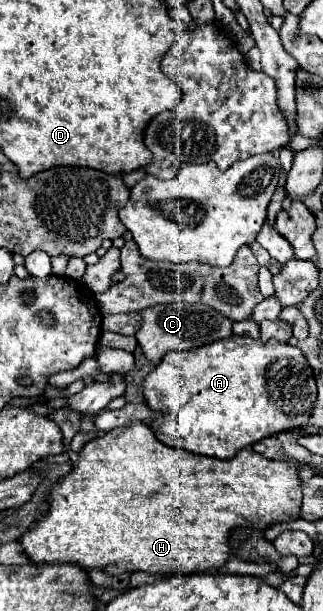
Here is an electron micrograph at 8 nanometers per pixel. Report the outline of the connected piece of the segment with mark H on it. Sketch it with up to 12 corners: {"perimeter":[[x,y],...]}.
{"perimeter":[[144,422],[86,442],[20,538],[40,564],[196,574],[282,558],[292,462]]}

